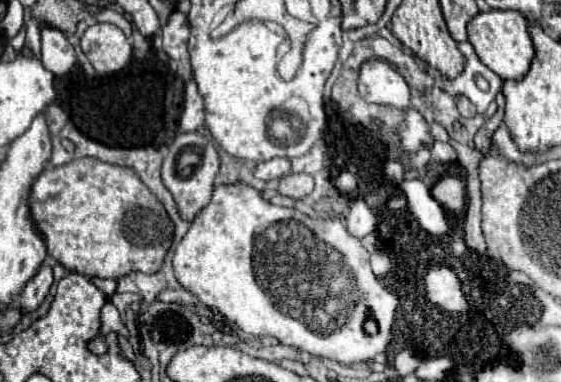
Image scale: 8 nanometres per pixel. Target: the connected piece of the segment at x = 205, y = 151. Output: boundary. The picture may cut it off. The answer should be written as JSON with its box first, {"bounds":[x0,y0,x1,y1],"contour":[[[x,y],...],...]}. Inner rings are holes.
{"bounds":[162,133,220,221],"contour":[[[180,133],[176,135],[176,139],[172,141],[170,149],[168,149],[168,155],[164,157],[164,163],[162,163],[162,181],[166,185],[166,189],[172,193],[174,197],[174,203],[178,205],[178,211],[180,211],[180,217],[184,221],[194,221],[194,217],[210,203],[210,195],[212,195],[212,183],[214,183],[214,177],[218,173],[218,165],[220,165],[220,159],[218,159],[218,151],[216,147],[202,135],[202,133]],[[184,149],[196,149],[198,155],[200,155],[200,161],[188,169],[180,169],[178,167],[178,155],[184,151]]]}

